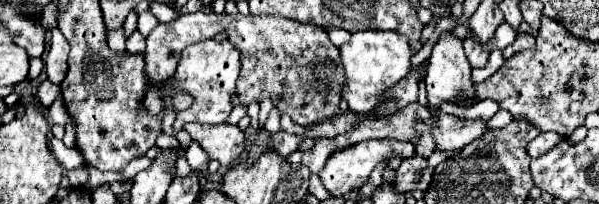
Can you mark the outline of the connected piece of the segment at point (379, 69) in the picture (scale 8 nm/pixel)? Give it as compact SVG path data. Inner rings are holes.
M394 31L352 33L352 39L340 47L340 53L348 79L348 89L342 93L342 97L348 101L348 107L356 113L370 113L378 107L386 107L390 101L386 93L412 71L410 59L414 51L408 39Z

